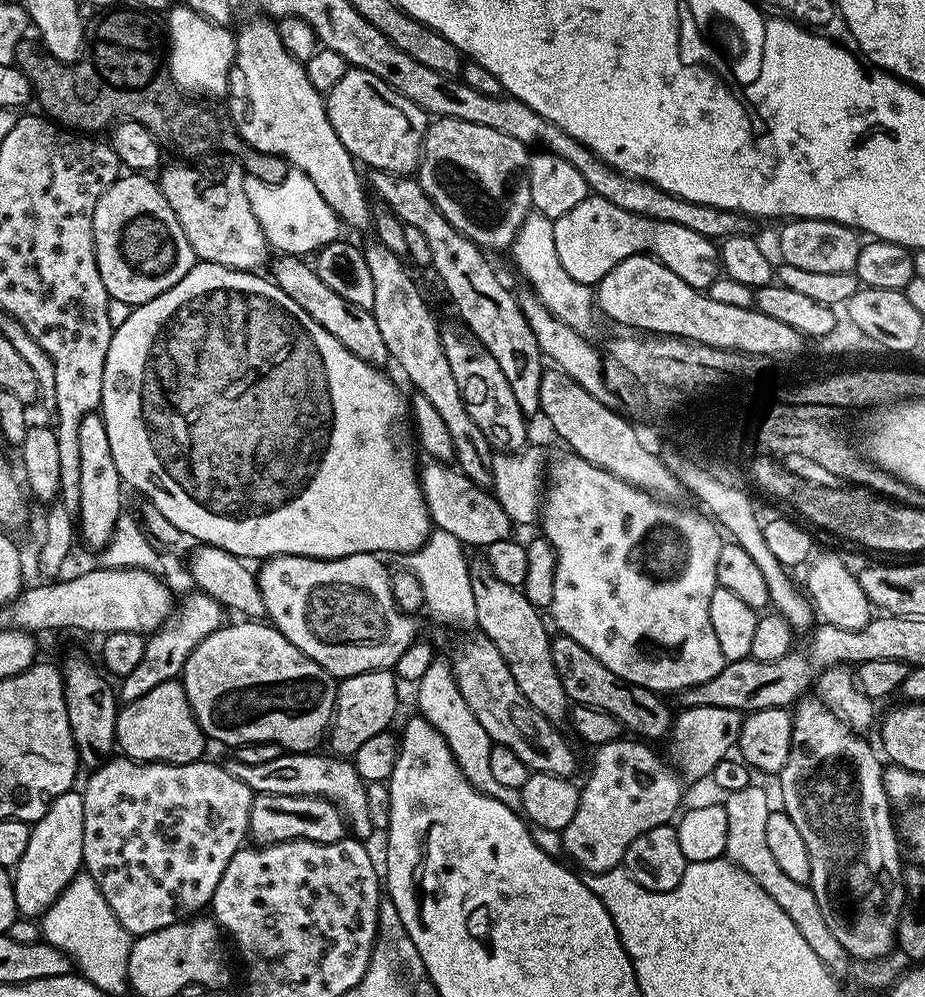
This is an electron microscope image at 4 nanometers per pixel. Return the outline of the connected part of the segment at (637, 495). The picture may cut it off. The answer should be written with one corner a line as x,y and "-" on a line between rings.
567,455
560,456
553,464
551,461
547,465
546,487
542,492
542,515
538,520
539,526
544,527
543,539
549,540
552,549
556,552
550,615
556,619
556,624
560,627
559,631
574,642
578,642
578,646
590,650
590,654
594,654
594,658
598,658
598,662
602,662
606,670
613,672
626,684
637,684
657,694
665,694
664,692
679,694
702,682
710,682
710,678
715,678
721,673
726,663
722,649
718,647
714,625
710,623
710,594
714,594
714,590
718,587
716,567
718,550
722,543
721,529
707,515
699,516
688,508
679,508
679,503
657,498
650,492
635,488
633,484
618,479
614,474
586,462
578,455

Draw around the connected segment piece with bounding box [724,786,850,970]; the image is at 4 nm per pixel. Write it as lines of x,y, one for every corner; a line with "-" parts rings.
749,786
737,792
727,793
725,812
729,818
729,830
726,835
726,856
738,868
744,869
760,889
798,926
798,934
806,938
810,950
822,958
822,962
830,969
839,970
850,960
848,951
834,938
830,926
826,926
826,914
822,914
822,906
818,906
818,898
814,898
814,890
802,882
794,882
779,868
778,862
772,856
770,846
766,842
766,818
774,811
773,805
768,805
768,796
757,786

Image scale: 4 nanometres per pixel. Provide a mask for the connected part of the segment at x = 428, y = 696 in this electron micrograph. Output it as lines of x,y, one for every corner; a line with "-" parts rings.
433,662
430,670
426,670
426,674
422,674
422,678
415,688
416,704
420,707
417,708
419,715
423,716
424,720
448,743
453,758
466,774
468,781
476,787
477,792
485,792
498,802
502,802
510,808
519,809
519,791
515,788
501,786
490,771
490,750
493,742
486,734
486,730
482,730
482,722
478,722
478,718
474,718
474,714
470,710
470,706
466,706
466,698
462,698
462,694
458,690
451,667
447,663

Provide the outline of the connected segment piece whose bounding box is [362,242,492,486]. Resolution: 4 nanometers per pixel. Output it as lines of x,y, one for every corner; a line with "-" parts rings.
379,242
371,243
363,245
362,248
366,266
370,266
370,275
374,281
374,306
371,311
378,322
382,342
386,342
391,363
393,365
396,363
404,371
405,378
413,384
412,388
420,392
438,410
439,417
446,422
451,441
454,442
454,460
459,471
477,486
491,485
490,445
482,430
478,430
474,418
466,414
462,394
458,394
458,382
454,382
450,362
446,362
446,350
442,350
441,325
436,324
419,286
404,269
405,261
390,254
390,250
386,250
386,246
382,246

